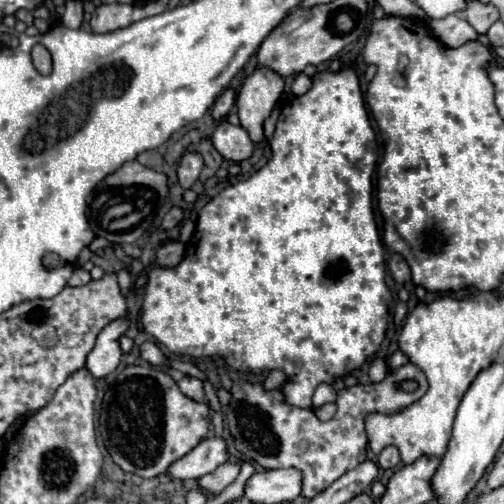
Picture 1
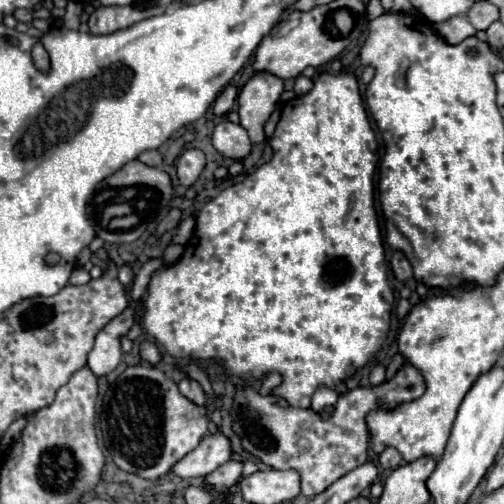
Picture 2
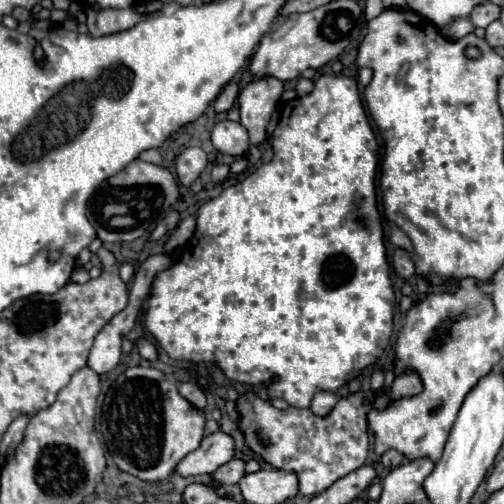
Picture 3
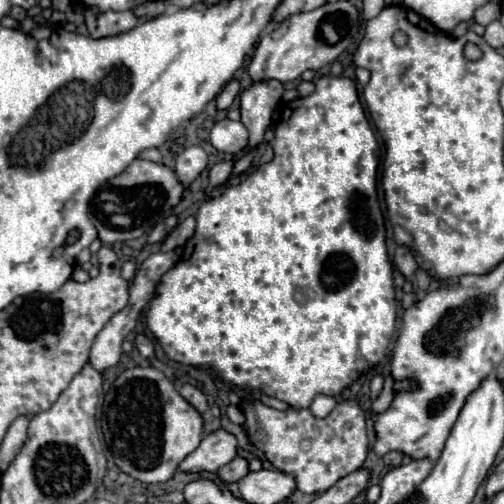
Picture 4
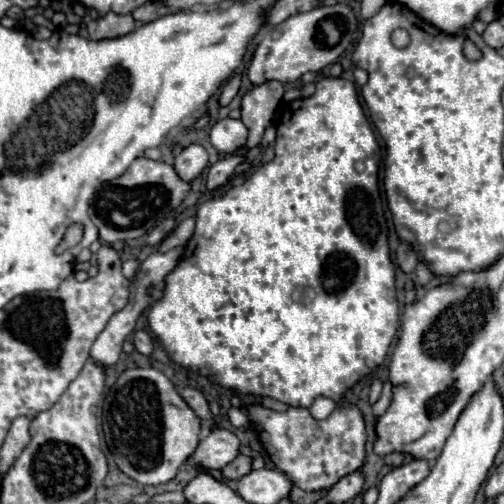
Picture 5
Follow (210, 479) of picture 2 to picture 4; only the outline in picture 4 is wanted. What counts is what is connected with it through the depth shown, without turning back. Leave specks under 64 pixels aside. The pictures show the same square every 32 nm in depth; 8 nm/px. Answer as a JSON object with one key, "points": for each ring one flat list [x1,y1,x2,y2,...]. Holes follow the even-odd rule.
{"points":[[234,458,232,462,228,462,224,468,218,470,218,476,222,478,224,484,232,484,238,482,240,478,244,478,248,474,248,462,244,458]]}

